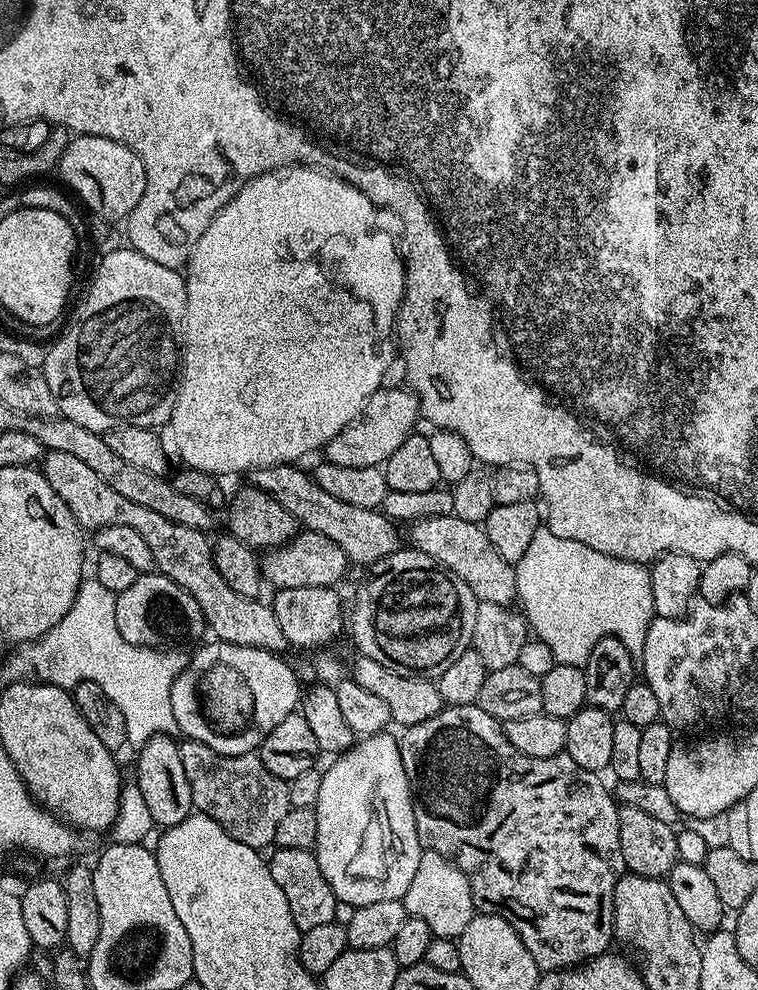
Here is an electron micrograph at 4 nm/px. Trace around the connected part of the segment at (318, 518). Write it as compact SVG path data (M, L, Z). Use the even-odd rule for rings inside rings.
M279 464L269 468L257 468L251 473L251 483L257 488L266 490L290 514L294 514L297 525L303 526L309 532L326 534L330 542L338 542L353 565L365 564L371 566L391 552L396 552L402 546L400 532L395 523L389 520L383 512L362 506L350 506L350 502L342 502L334 498L334 494L326 494L322 486L318 486L315 475L306 473L296 464Z

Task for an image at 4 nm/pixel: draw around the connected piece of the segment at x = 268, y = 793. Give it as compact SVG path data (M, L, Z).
M187 738L181 739L179 745L182 766L190 781L193 809L214 818L214 822L238 838L238 842L246 842L246 846L264 850L267 844L271 845L278 834L278 825L292 807L288 781L270 774L259 755L250 752L227 756L210 750L210 746L202 742Z

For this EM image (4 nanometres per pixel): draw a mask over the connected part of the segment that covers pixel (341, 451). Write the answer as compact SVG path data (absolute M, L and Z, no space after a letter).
M382 386L366 402L363 412L356 421L344 427L329 444L325 444L322 452L327 463L338 466L374 466L381 467L388 461L390 454L406 442L408 436L417 431L416 420L421 419L420 397L407 387L388 388Z

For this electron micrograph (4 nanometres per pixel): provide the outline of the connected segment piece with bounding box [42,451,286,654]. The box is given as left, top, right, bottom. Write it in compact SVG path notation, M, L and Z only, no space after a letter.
M45 451L42 457L42 471L46 482L54 486L54 494L70 506L70 514L84 530L95 530L106 526L134 526L138 534L142 534L146 546L152 551L152 563L160 575L178 582L182 590L186 590L198 602L204 623L213 632L216 640L224 640L228 644L238 646L254 646L265 648L267 652L283 653L286 641L282 634L282 626L278 626L278 618L274 618L271 603L257 598L251 600L238 594L218 574L218 566L212 553L213 541L205 533L196 528L187 528L178 522L170 522L170 518L162 518L155 510L146 510L146 506L138 506L138 502L130 502L130 498L122 498L118 490L110 490L90 466L86 466L74 454Z

